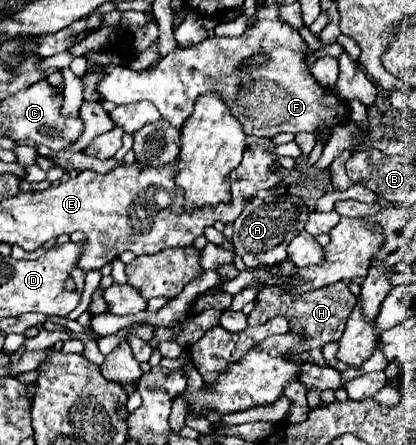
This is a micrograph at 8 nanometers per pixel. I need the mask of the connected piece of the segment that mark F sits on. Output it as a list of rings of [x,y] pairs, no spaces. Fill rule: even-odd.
[[[261,20],[239,38],[213,36],[191,48],[175,48],[151,70],[137,72],[129,66],[97,68],[105,74],[97,84],[97,92],[103,100],[111,100],[115,104],[149,100],[173,126],[183,126],[193,112],[195,98],[209,90],[217,90],[231,106],[233,116],[241,120],[247,136],[273,138],[279,132],[297,134],[315,132],[317,128],[325,128],[325,132],[329,132],[335,124],[347,120],[347,108],[333,90],[321,88],[309,74],[305,68],[307,54],[307,44],[289,24]],[[257,50],[269,52],[271,64],[239,72],[239,62]]]

